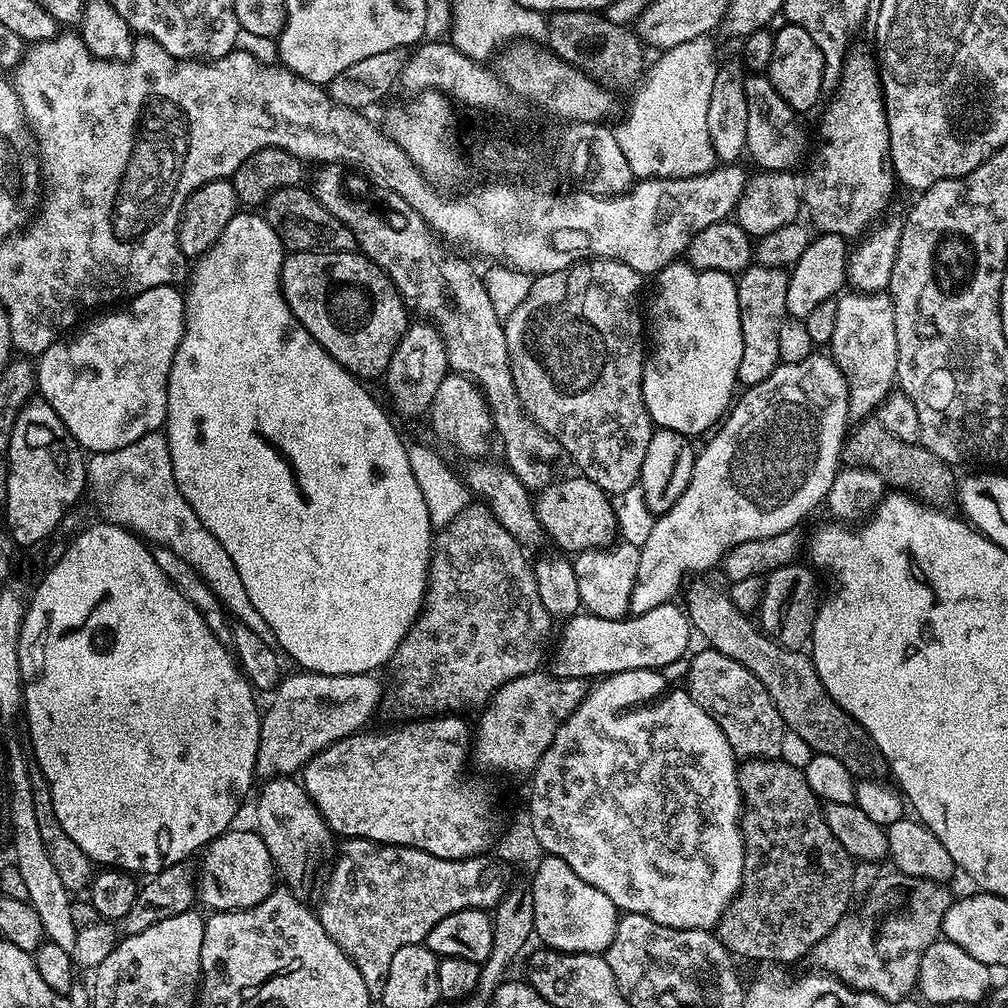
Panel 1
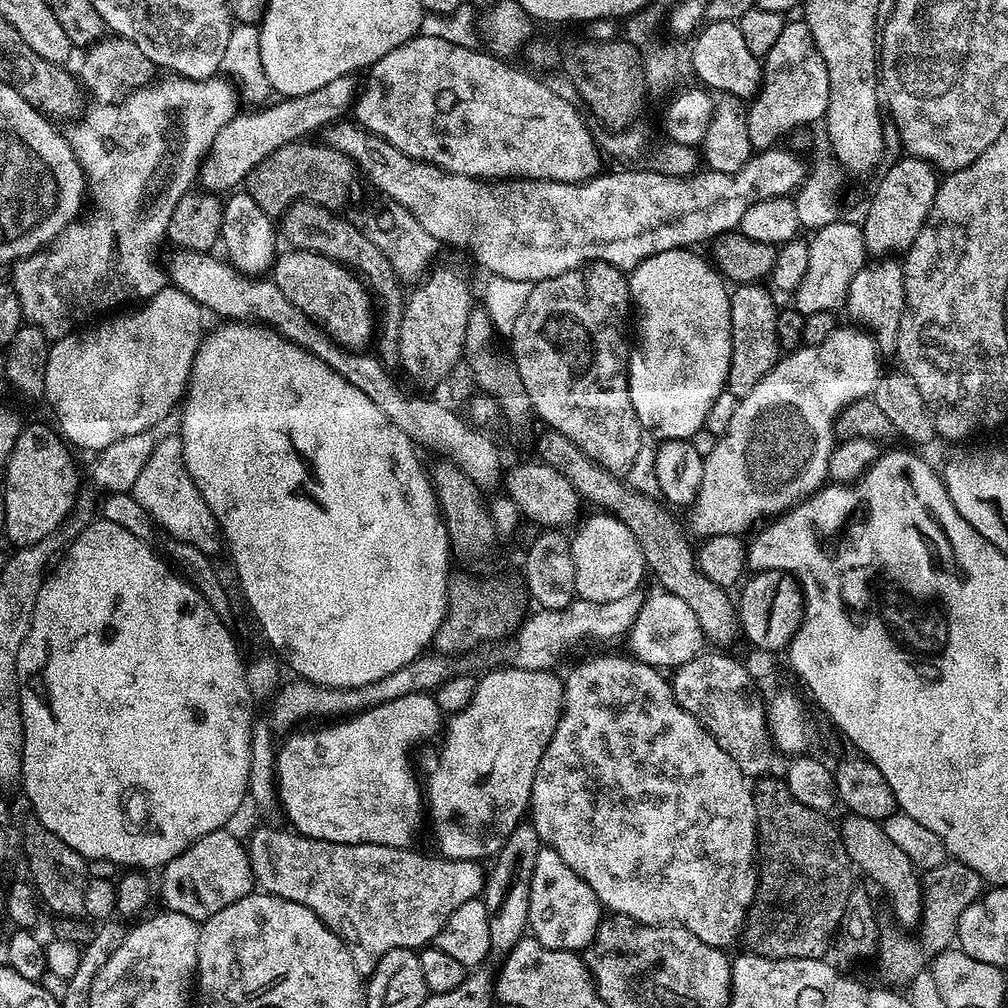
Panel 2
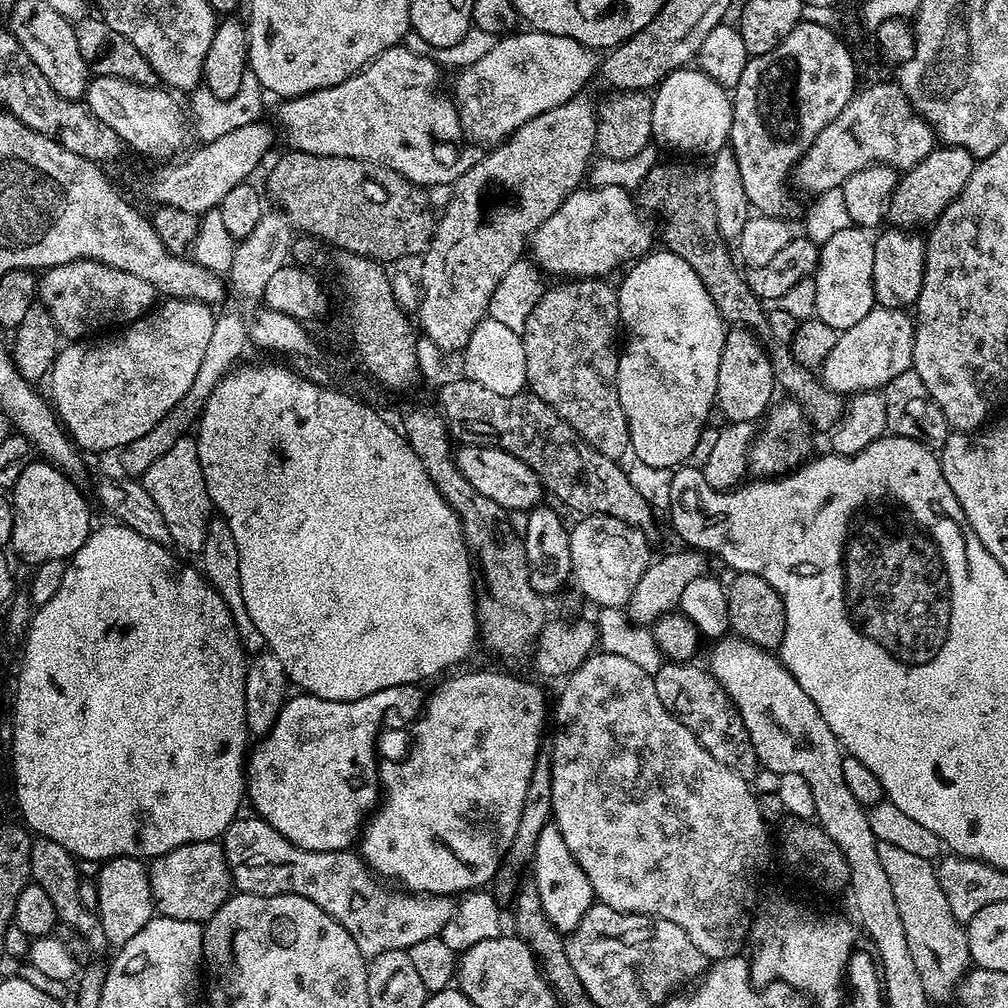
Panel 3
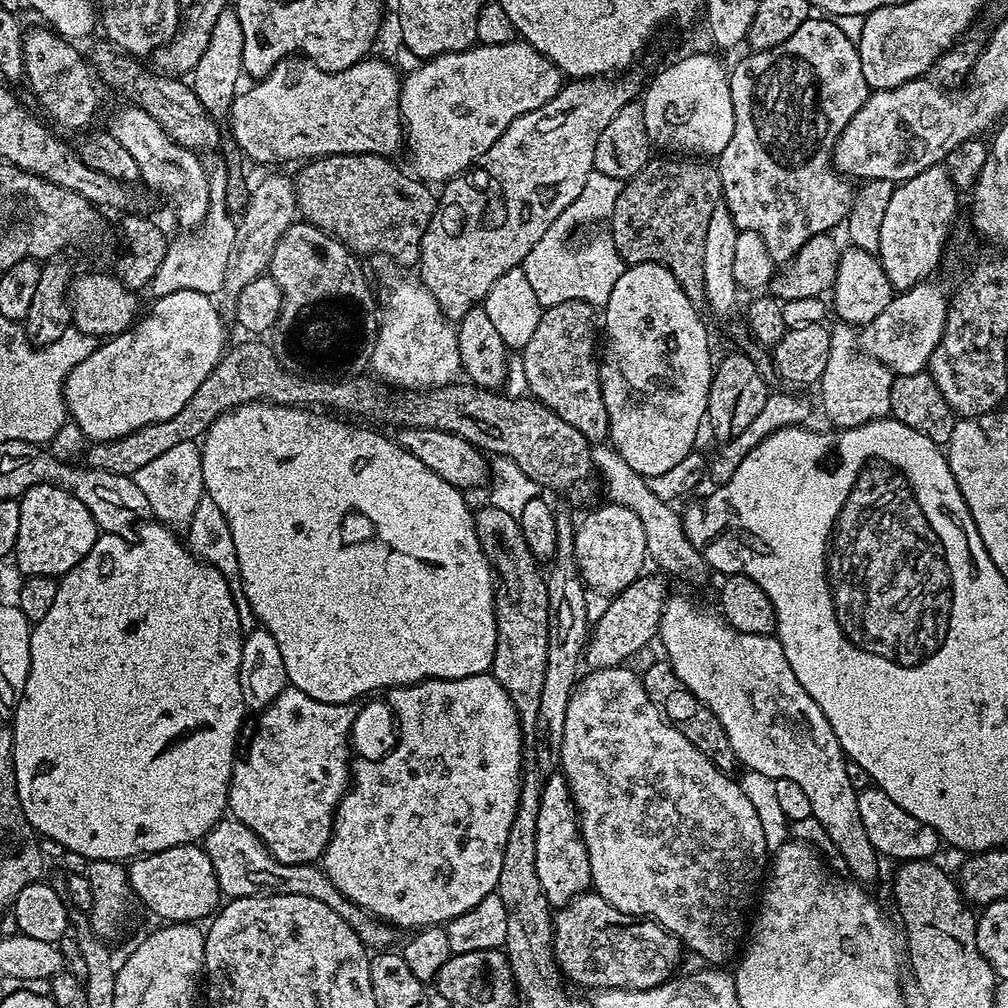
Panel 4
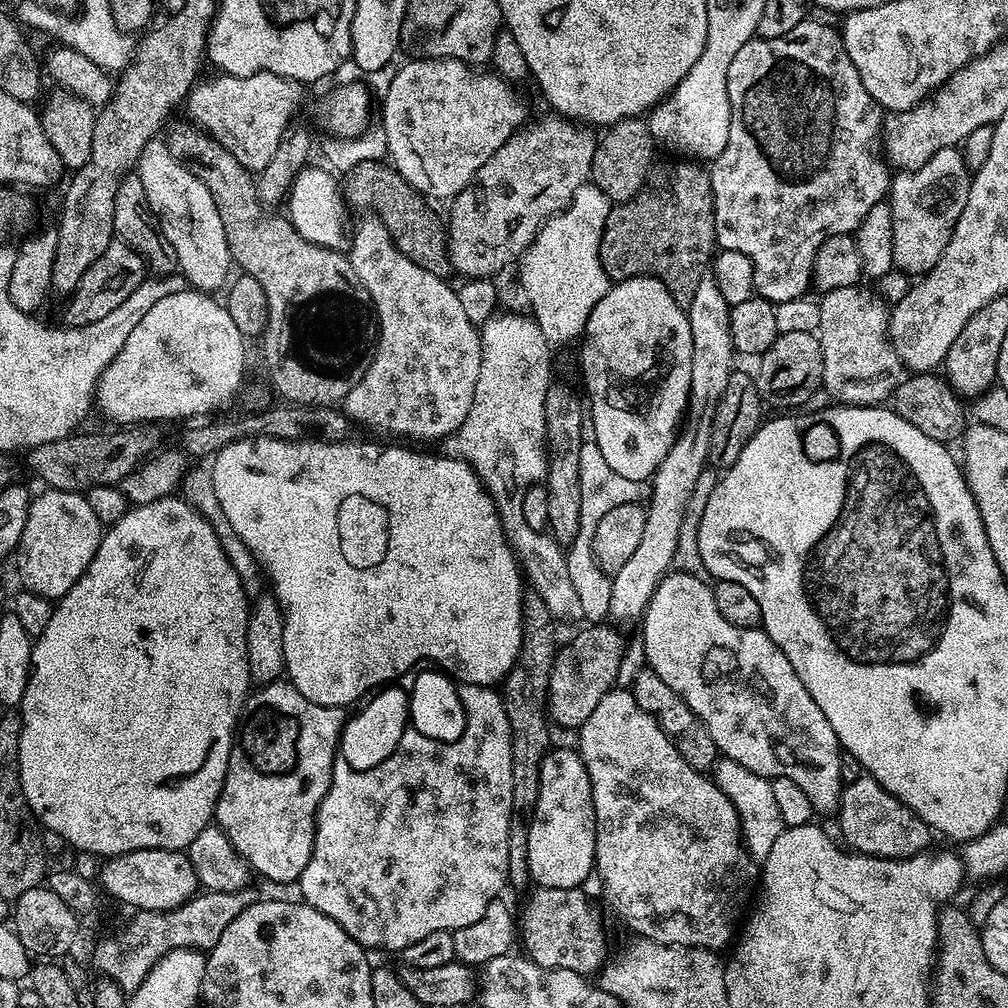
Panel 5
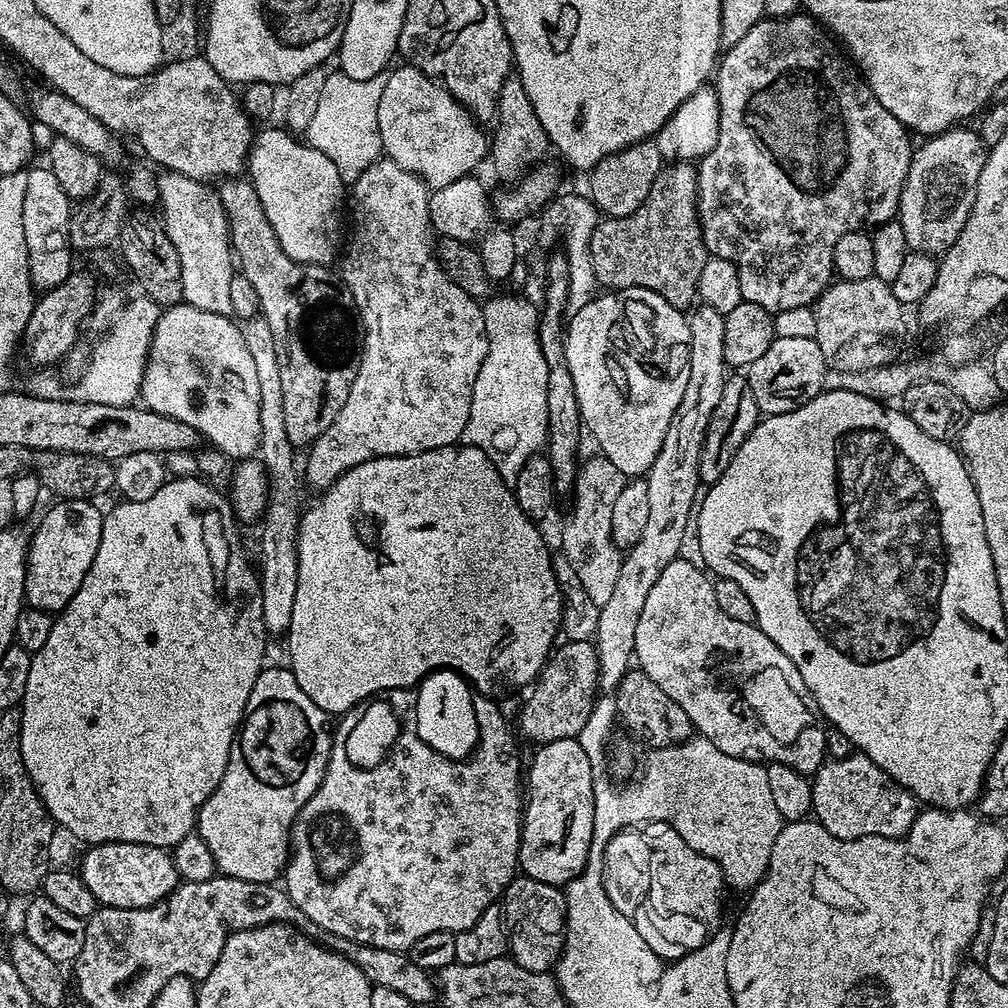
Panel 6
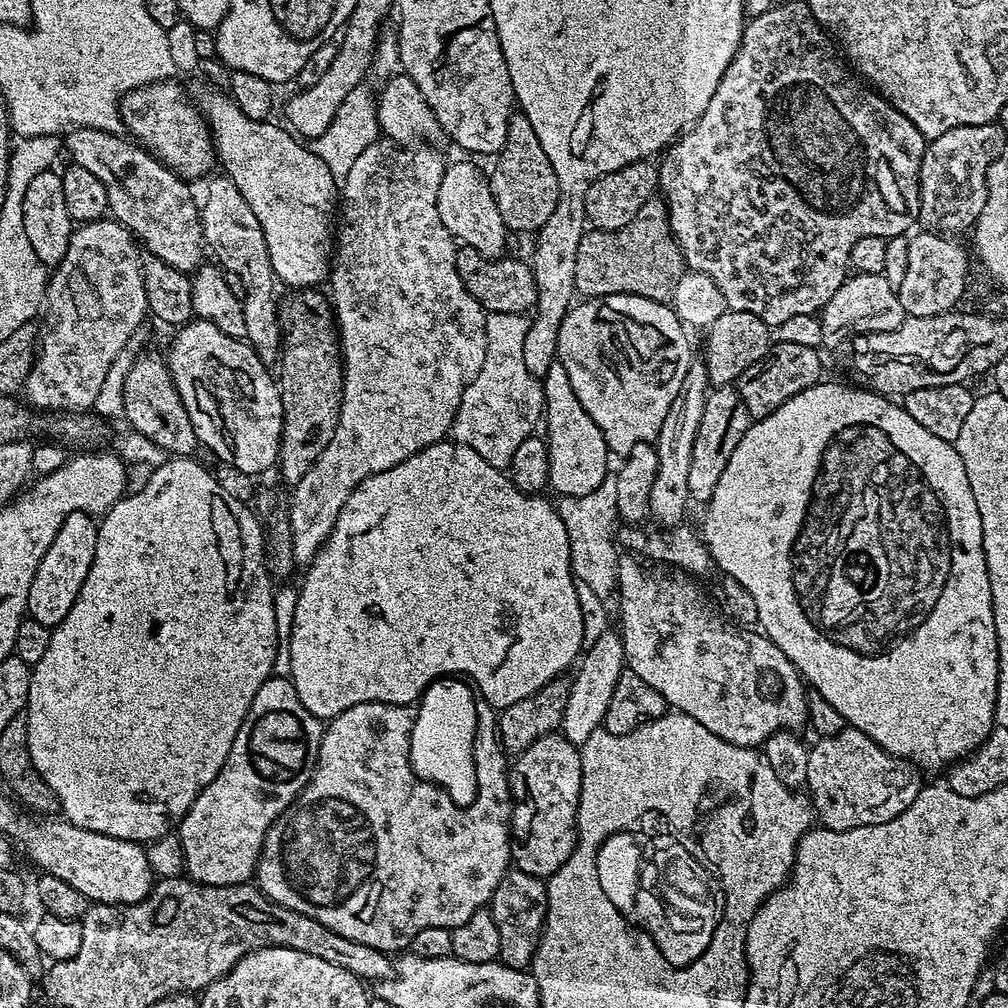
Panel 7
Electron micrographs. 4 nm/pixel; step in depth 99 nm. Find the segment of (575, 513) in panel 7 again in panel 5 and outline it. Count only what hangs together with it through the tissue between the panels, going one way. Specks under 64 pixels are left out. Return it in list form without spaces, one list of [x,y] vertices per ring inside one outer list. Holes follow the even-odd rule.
[[[585,439],[579,450],[579,482],[581,483],[581,521],[579,532],[574,542],[567,547],[567,566],[569,567],[570,582],[578,593],[581,601],[584,617],[587,621],[594,622],[599,619],[600,612],[607,611],[610,604],[610,586],[612,579],[605,572],[593,554],[594,532],[598,523],[607,511],[614,510],[617,506],[639,503],[644,495],[647,495],[647,487],[641,481],[625,478],[622,474],[615,473],[611,466],[607,465],[602,450],[598,449],[595,439]]]

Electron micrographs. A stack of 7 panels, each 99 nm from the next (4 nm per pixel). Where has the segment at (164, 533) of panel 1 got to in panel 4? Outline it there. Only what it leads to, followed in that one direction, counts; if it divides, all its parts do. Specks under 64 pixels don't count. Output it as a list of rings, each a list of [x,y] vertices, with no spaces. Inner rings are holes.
[[[197,441],[182,442],[165,450],[154,462],[146,462],[134,477],[139,489],[150,502],[153,517],[173,530],[187,529],[198,508],[199,500],[206,495],[202,482],[202,448]]]

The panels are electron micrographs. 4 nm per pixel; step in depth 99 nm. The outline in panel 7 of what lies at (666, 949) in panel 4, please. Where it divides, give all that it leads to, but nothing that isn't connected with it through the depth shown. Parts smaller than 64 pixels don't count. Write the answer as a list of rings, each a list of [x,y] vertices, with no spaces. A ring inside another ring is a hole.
[[[510,870],[498,882],[490,901],[494,926],[498,926],[499,961],[511,968],[527,969],[536,953],[536,943],[544,930],[544,916],[548,913],[548,890],[538,876]]]

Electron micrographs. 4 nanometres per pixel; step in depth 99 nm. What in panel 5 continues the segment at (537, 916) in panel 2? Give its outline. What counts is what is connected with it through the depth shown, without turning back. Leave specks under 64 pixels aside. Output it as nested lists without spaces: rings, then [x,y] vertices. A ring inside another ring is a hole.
[[[553,747],[542,758],[538,802],[528,824],[529,877],[541,888],[580,888],[595,866],[596,815],[590,776],[575,747]]]

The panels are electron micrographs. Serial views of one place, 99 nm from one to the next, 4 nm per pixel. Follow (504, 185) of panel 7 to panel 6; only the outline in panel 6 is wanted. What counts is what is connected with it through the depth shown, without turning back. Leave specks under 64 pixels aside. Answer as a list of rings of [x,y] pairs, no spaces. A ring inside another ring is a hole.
[[[515,74],[502,82],[496,103],[495,124],[496,133],[492,132],[490,136],[490,164],[492,160],[498,179],[515,182],[533,166],[539,165],[545,159],[544,154],[550,150],[548,135],[546,130],[542,130],[542,122],[538,122],[538,114],[534,114],[534,106],[530,106],[526,86],[522,86],[520,77]]]

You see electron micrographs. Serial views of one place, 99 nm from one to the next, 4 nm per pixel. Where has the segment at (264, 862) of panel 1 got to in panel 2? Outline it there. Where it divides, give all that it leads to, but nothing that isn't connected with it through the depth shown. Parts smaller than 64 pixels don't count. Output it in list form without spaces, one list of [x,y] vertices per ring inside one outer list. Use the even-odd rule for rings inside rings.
[[[222,827],[198,838],[198,842],[164,865],[159,873],[160,896],[167,911],[186,914],[186,918],[203,922],[218,914],[218,910],[226,910],[230,902],[238,902],[238,898],[252,895],[254,881],[247,847],[228,831],[227,827]]]

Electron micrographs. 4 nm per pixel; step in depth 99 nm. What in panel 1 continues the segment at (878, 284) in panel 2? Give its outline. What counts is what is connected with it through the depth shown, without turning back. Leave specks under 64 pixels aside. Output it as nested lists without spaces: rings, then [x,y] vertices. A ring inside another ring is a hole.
[[[845,291],[836,300],[837,318],[834,321],[834,334],[830,341],[832,360],[842,370],[848,383],[848,414],[852,418],[868,418],[876,407],[885,400],[896,384],[898,366],[898,334],[894,334],[894,306],[887,291],[854,292]]]

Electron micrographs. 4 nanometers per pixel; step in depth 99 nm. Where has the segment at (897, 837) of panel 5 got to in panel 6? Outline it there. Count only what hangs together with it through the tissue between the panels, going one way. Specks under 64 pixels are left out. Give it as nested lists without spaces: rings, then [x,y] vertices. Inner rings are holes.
[[[853,751],[850,758],[825,759],[824,765],[811,777],[812,812],[814,819],[830,834],[843,840],[857,840],[867,836],[894,838],[904,836],[916,821],[918,801],[886,770],[882,770],[863,752]]]

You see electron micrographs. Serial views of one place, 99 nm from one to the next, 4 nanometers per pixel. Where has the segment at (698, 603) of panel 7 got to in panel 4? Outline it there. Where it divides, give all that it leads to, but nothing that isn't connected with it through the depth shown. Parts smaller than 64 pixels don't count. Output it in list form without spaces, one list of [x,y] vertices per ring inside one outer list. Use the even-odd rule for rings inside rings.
[[[669,595],[664,601],[658,633],[659,643],[664,643],[663,655],[680,683],[689,688],[718,718],[722,730],[726,732],[728,744],[732,747],[733,757],[739,763],[741,760],[747,771],[766,774],[771,780],[789,780],[802,786],[806,798],[810,798],[811,819],[820,823],[829,842],[840,851],[845,866],[852,871],[851,879],[868,886],[879,874],[882,860],[874,846],[870,846],[870,838],[866,838],[856,802],[858,789],[850,782],[850,774],[846,774],[849,761],[830,722],[826,722],[826,714],[822,714],[818,702],[814,702],[814,698],[806,694],[802,682],[798,682],[775,635],[759,636],[739,632],[713,612],[703,612],[688,596]]]

